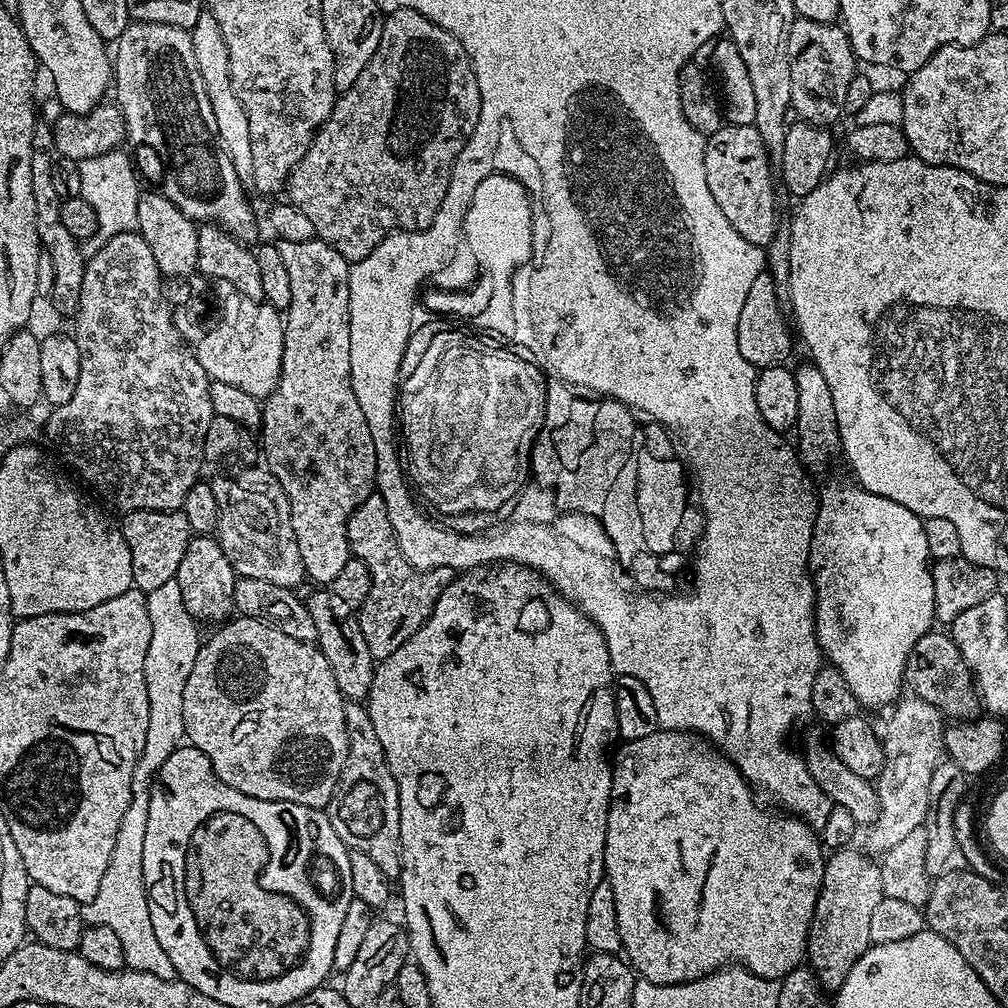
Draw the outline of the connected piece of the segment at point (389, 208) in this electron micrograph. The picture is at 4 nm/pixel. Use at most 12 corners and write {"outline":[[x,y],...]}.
{"outline":[[384,17],[288,175],[350,262],[432,225],[478,126],[462,42]]}

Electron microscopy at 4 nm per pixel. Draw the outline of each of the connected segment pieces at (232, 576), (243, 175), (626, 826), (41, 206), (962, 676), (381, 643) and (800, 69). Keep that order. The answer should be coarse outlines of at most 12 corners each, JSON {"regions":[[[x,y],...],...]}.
{"regions":[[[212,534],[189,539],[176,571],[197,622],[234,612],[238,577]],[[211,12],[190,29],[194,62],[234,174],[254,178],[250,122]],[[715,744],[611,765],[604,874],[655,984],[806,960],[826,859]],[[37,119],[30,154],[34,222],[52,267],[52,304],[75,313],[86,263],[62,226],[52,125]],[[947,631],[904,667],[911,695],[949,721],[981,715],[972,671]],[[386,502],[348,519],[348,550],[370,574],[358,619],[373,660],[428,621],[450,566],[406,562]],[[798,18],[788,53],[805,124],[845,115],[858,74],[847,32]]]}

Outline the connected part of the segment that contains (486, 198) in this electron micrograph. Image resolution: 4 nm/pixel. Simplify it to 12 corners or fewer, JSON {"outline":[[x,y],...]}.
{"outline":[[511,176],[473,189],[466,254],[492,274],[481,317],[512,321],[508,280],[528,260],[530,208]]}

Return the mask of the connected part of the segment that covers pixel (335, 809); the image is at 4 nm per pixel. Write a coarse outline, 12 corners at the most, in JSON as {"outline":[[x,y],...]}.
{"outline":[[345,703],[334,834],[400,879],[400,795],[367,707]]}

